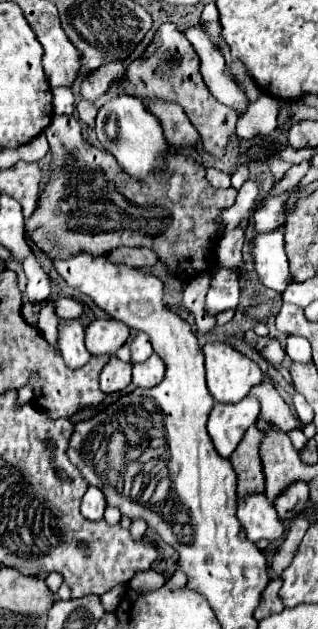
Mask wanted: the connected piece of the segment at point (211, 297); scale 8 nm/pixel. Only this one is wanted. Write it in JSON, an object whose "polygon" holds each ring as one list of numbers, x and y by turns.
{"polygon":[[219,268,219,272,213,276,207,292,207,302,205,302,207,312,215,316,223,310,237,308,240,291,237,274,233,270]]}

